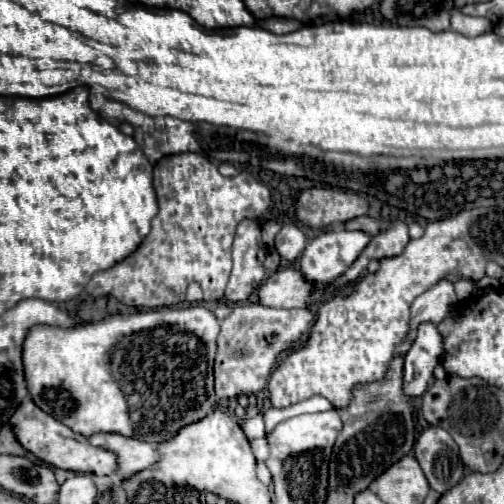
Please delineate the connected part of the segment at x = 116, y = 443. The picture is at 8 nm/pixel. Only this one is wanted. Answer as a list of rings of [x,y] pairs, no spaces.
[[[94,434],[90,442],[98,448],[110,450],[118,456],[118,478],[120,482],[146,470],[160,460],[160,452],[154,444],[140,442],[118,434]]]

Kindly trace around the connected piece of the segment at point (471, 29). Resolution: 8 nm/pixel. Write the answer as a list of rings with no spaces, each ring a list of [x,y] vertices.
[[[452,10],[450,22],[452,22],[452,30],[464,36],[480,36],[482,32],[488,32],[492,28],[492,24],[486,18],[464,16],[460,10]]]

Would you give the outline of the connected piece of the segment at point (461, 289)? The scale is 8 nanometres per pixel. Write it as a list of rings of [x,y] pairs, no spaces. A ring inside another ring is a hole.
[[[458,280],[456,284],[454,284],[454,290],[456,290],[456,296],[458,296],[458,300],[460,302],[464,302],[470,294],[472,294],[472,290],[474,290],[474,284],[470,282],[470,280]]]

